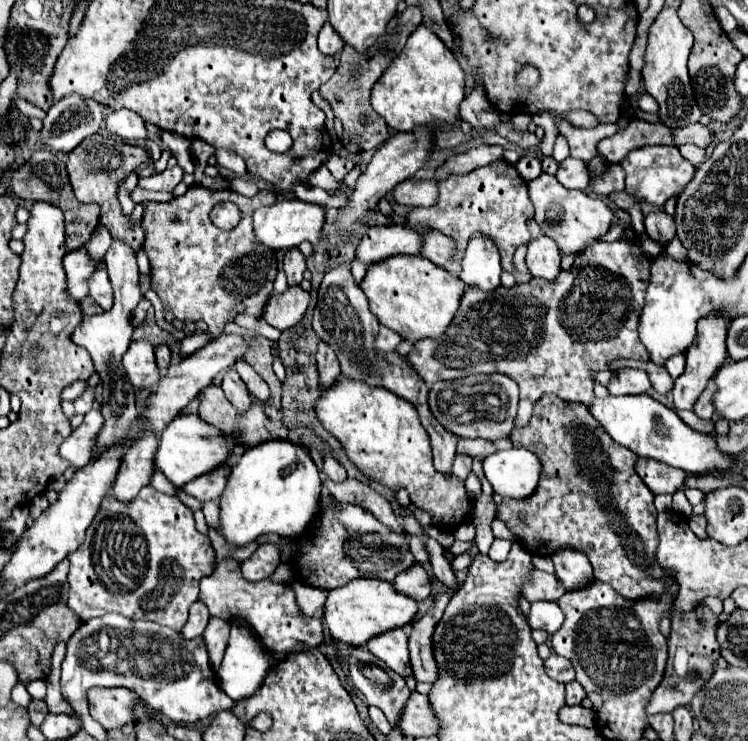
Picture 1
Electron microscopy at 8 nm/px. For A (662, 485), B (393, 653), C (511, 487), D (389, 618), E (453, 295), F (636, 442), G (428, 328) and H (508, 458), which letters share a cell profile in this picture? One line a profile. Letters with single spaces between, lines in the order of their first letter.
A
B
C H
D
E G
F

